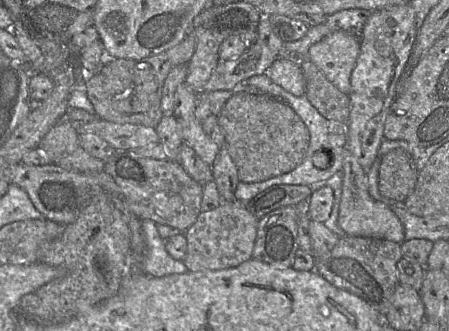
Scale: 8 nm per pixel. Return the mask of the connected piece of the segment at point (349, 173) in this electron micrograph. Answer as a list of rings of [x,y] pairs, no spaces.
[[[348,144],[343,158],[339,225],[347,236],[387,239],[399,244],[405,241],[402,222],[387,204],[371,197],[368,190],[367,173],[348,148]]]

